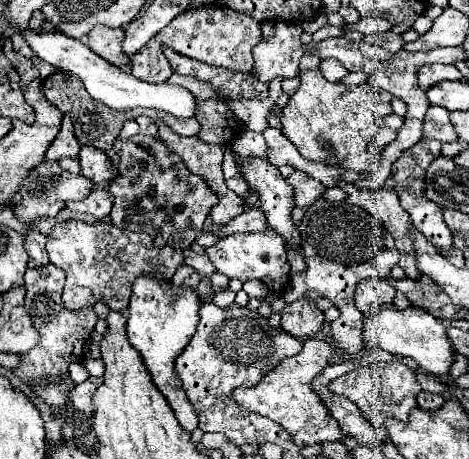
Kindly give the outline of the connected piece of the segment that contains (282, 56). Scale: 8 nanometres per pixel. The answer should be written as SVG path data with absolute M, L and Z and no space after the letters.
M276 26L274 38L254 46L254 70L252 76L270 86L272 80L298 76L298 62L302 58L300 42L302 26Z

